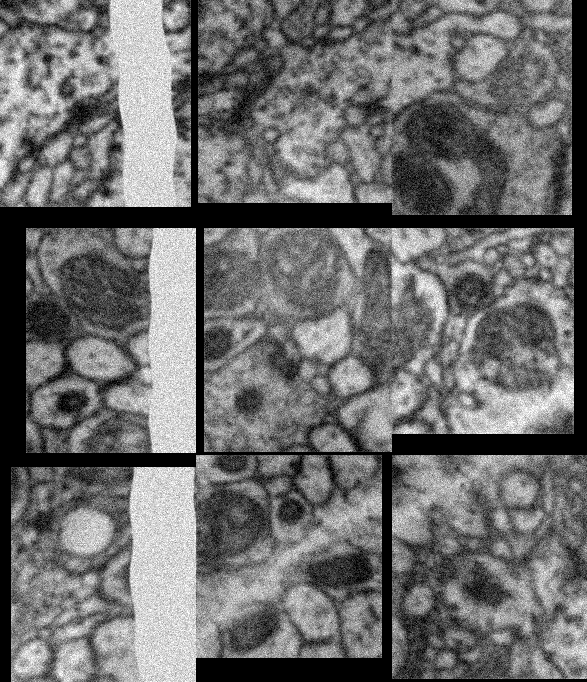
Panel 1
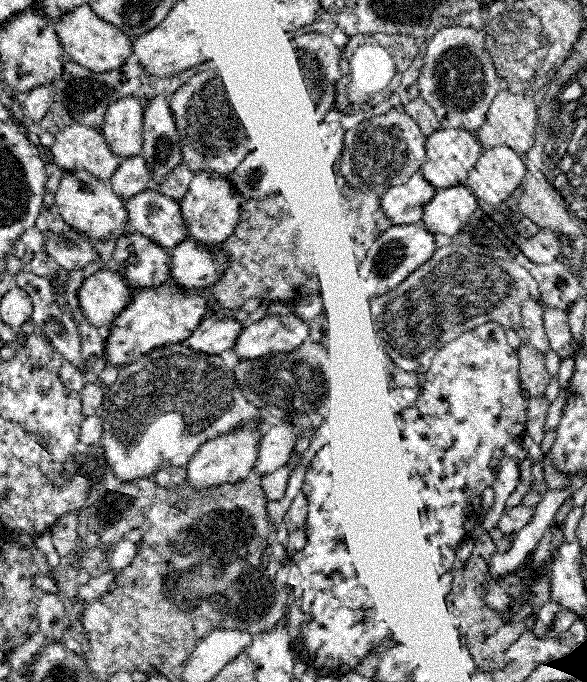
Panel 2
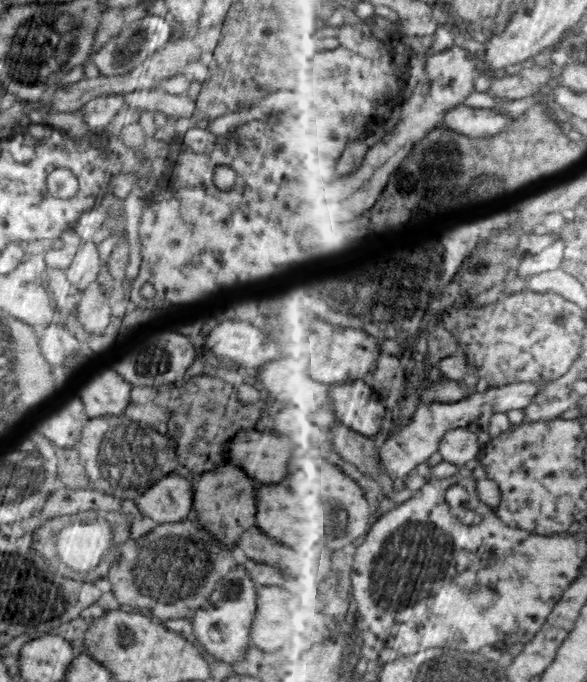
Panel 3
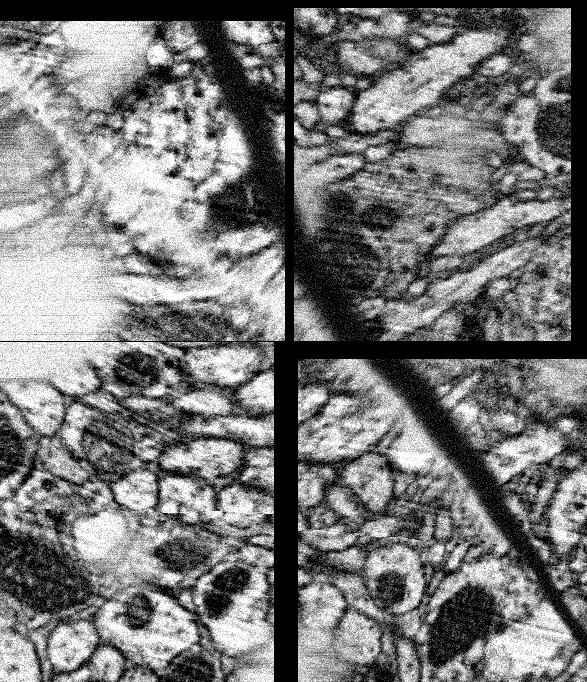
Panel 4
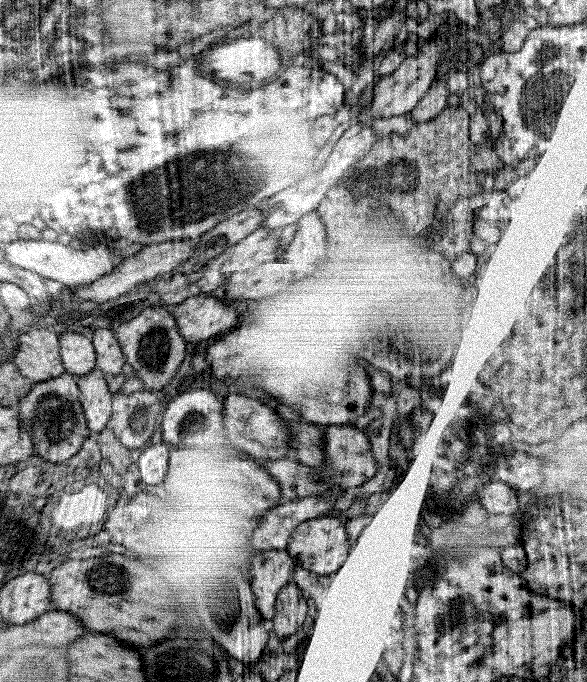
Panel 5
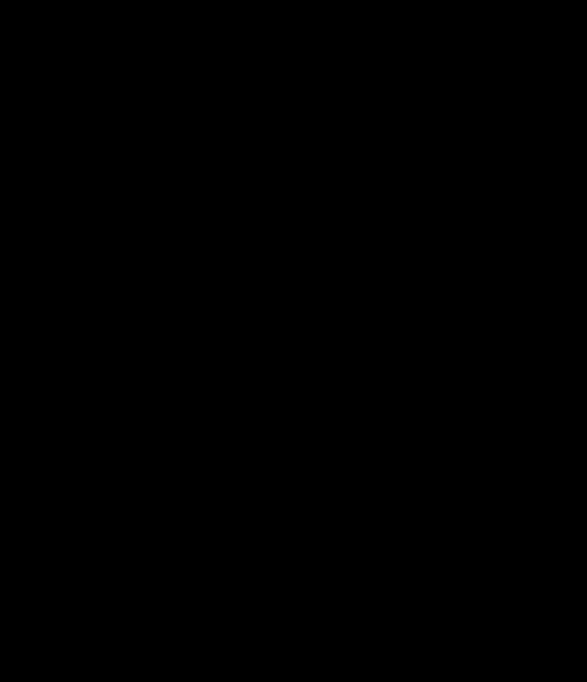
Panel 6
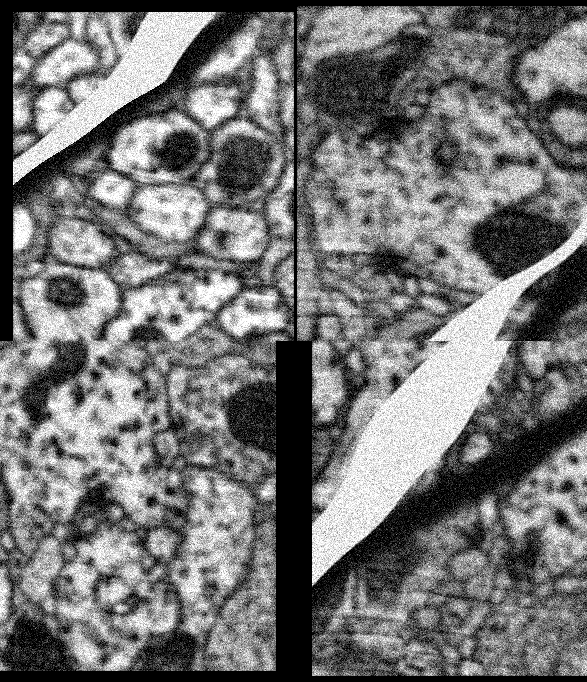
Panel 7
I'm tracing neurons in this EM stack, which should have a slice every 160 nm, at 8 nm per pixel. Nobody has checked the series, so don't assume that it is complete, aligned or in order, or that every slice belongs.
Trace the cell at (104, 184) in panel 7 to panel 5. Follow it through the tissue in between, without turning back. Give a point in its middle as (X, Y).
(154, 465)

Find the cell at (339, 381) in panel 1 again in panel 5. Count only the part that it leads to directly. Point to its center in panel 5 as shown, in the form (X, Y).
(238, 353)

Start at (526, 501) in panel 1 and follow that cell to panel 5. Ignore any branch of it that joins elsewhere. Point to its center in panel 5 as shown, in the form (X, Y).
(500, 500)

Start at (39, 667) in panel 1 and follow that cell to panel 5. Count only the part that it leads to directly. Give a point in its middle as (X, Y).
(25, 598)

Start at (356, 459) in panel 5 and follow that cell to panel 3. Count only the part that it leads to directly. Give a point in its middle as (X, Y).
(360, 407)

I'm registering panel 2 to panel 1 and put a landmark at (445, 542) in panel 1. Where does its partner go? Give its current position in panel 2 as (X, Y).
(42, 214)

